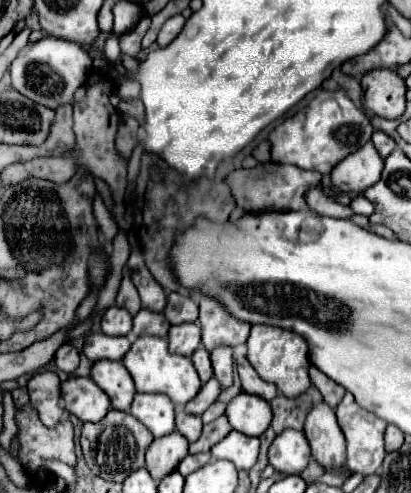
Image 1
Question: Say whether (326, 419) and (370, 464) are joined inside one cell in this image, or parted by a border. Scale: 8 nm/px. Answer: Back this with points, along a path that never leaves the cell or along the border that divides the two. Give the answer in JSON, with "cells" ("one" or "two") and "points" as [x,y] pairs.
{"cells":"two","points":[[335,409],[339,427],[342,429],[343,435],[346,439],[345,467]]}

